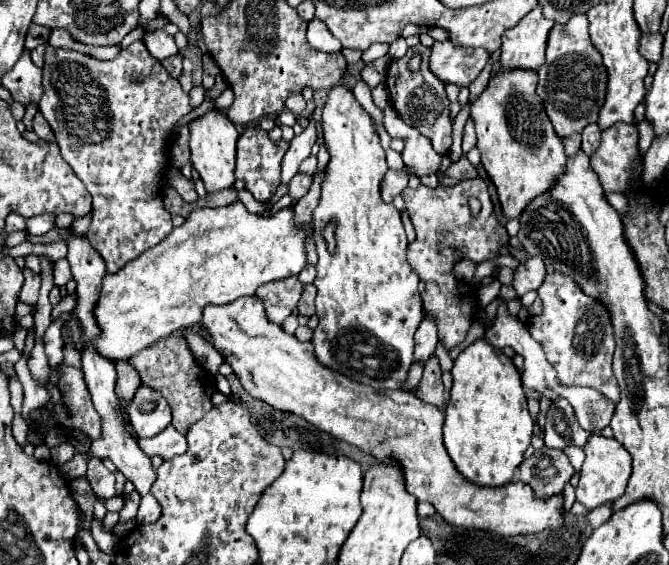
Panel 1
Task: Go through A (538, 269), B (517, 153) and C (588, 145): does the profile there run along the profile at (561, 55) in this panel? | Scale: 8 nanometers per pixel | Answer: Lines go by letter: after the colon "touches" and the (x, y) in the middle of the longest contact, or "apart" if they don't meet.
A: apart
B: touches (545, 107)
C: touches (587, 125)

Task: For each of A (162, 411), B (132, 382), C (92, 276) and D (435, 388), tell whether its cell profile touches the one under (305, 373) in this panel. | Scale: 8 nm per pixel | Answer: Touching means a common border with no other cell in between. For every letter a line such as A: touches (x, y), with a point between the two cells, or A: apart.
A: apart
B: apart
C: apart
D: touches (428, 402)

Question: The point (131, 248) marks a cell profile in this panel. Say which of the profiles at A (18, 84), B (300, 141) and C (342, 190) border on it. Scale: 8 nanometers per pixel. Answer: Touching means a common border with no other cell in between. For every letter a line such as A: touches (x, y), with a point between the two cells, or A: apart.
A: touches (41, 86)
B: apart
C: apart

